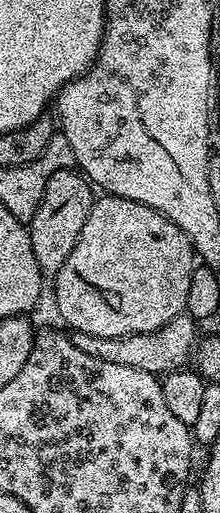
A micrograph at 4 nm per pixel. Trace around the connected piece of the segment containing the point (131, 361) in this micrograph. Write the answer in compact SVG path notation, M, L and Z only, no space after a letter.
M182 314L171 318L159 330L150 332L140 332L130 336L120 336L119 338L99 338L91 334L73 332L71 339L83 354L91 354L91 358L103 358L103 362L115 362L118 366L131 366L135 370L147 370L154 374L164 374L175 372L186 367L194 355L199 343L197 336L198 321L188 314Z

